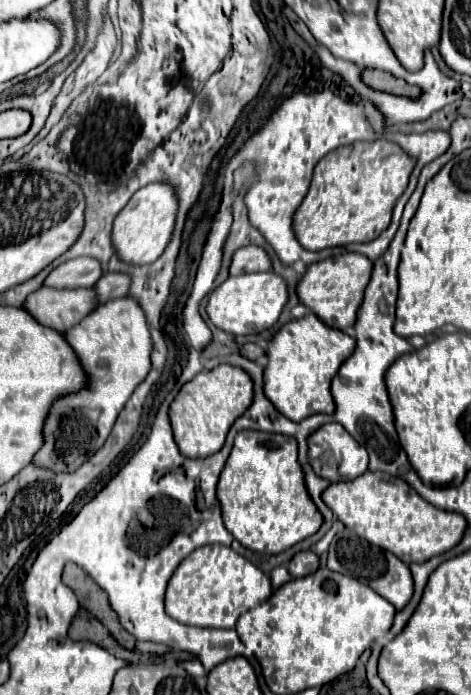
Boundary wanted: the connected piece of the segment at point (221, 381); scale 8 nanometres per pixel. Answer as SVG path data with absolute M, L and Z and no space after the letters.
M220 364L210 372L200 372L194 380L186 382L170 406L172 430L180 452L188 458L206 458L216 454L228 436L230 426L238 420L254 400L254 384L242 368Z

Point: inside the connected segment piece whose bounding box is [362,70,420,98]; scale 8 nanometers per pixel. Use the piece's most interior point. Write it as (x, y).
(378, 80)

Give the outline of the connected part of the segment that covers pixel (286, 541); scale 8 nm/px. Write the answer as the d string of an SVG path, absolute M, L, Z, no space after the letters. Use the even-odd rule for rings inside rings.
M242 430L220 474L218 498L226 530L246 548L262 554L280 554L316 534L324 522L308 496L298 462L298 444L292 436Z

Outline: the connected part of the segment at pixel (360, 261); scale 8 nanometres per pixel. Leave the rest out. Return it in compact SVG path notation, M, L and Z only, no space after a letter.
M344 252L336 258L328 258L308 266L308 272L298 284L298 296L304 306L308 306L322 322L332 328L346 332L356 324L360 304L364 300L364 288L372 276L372 260L364 254Z

